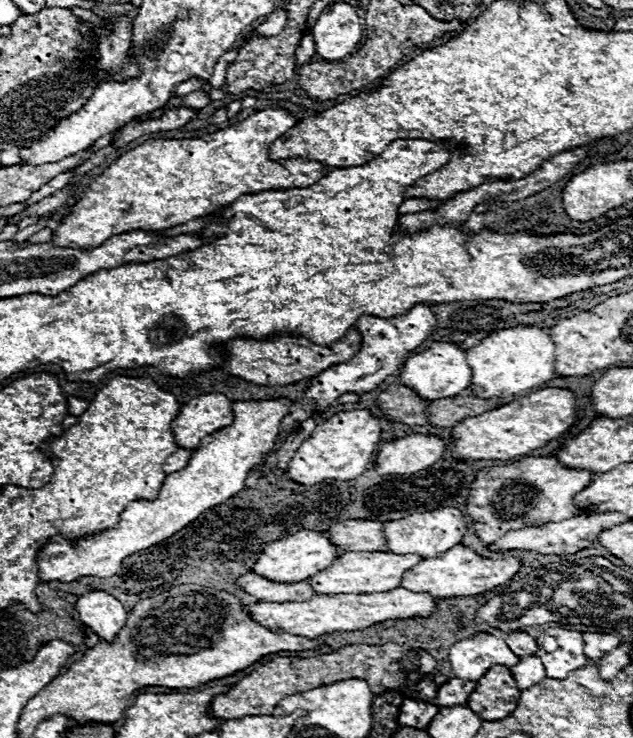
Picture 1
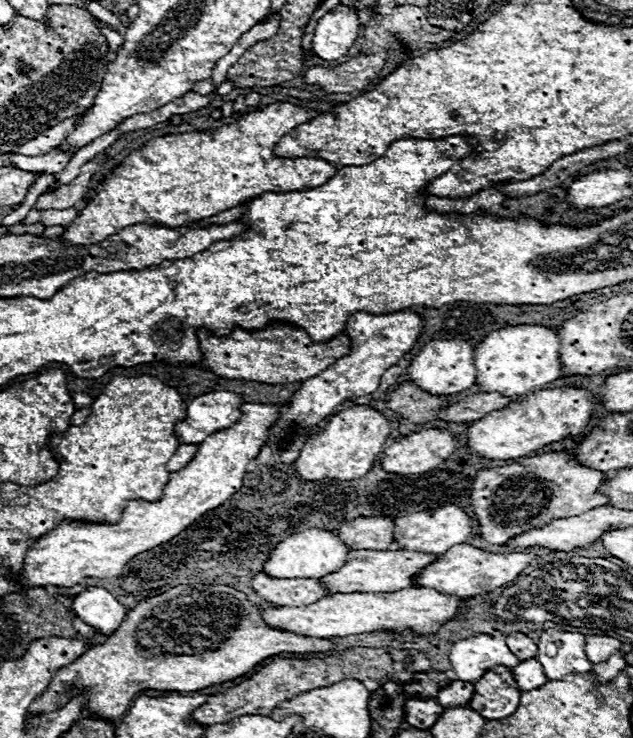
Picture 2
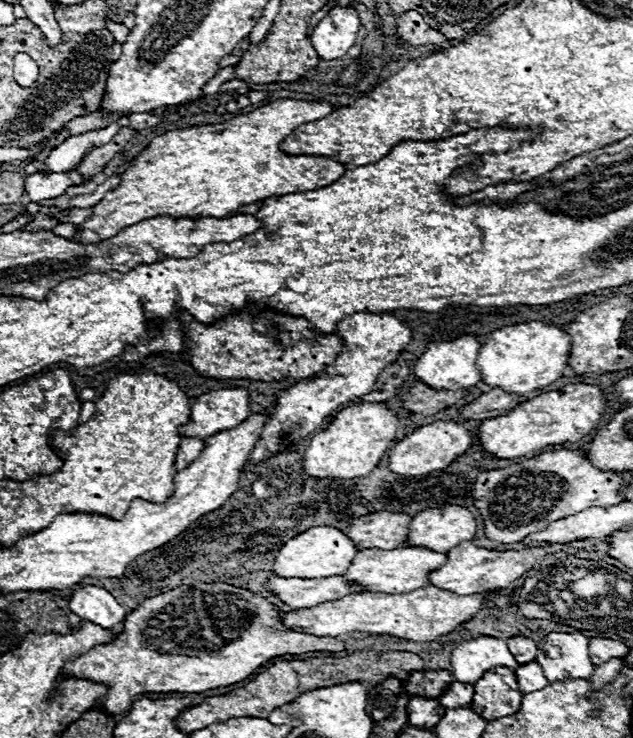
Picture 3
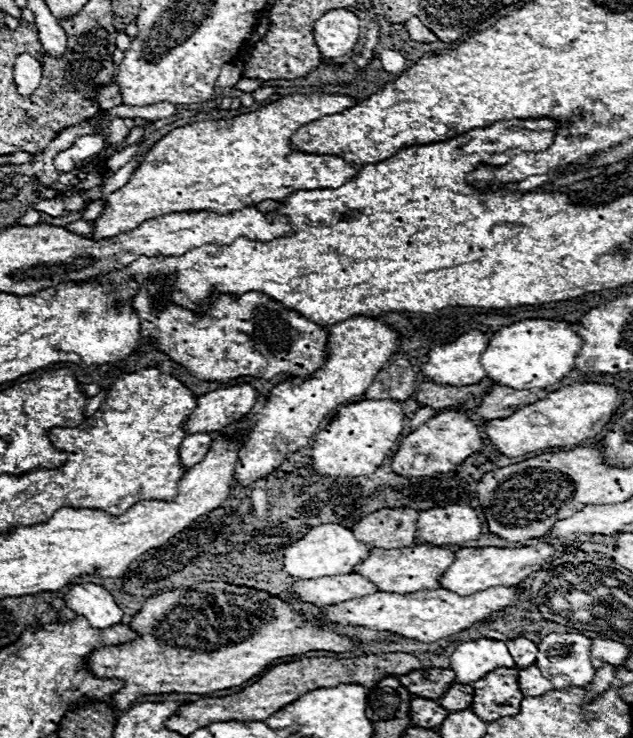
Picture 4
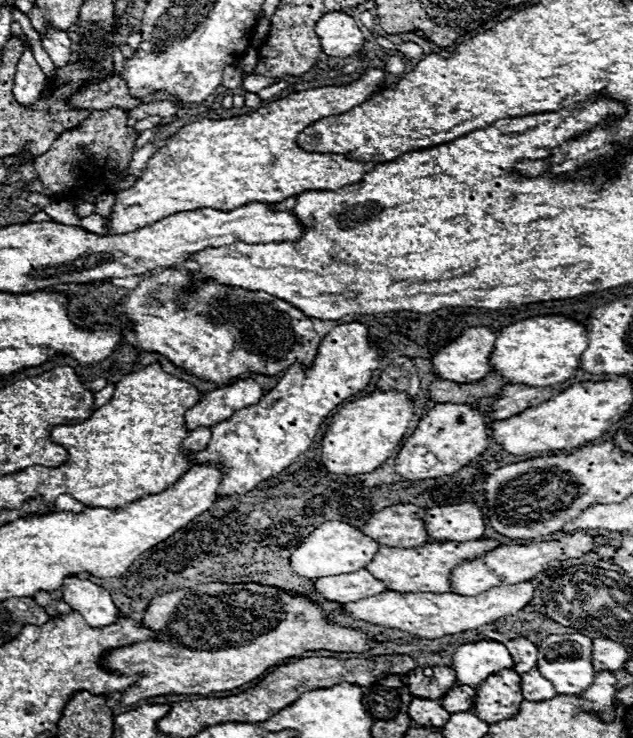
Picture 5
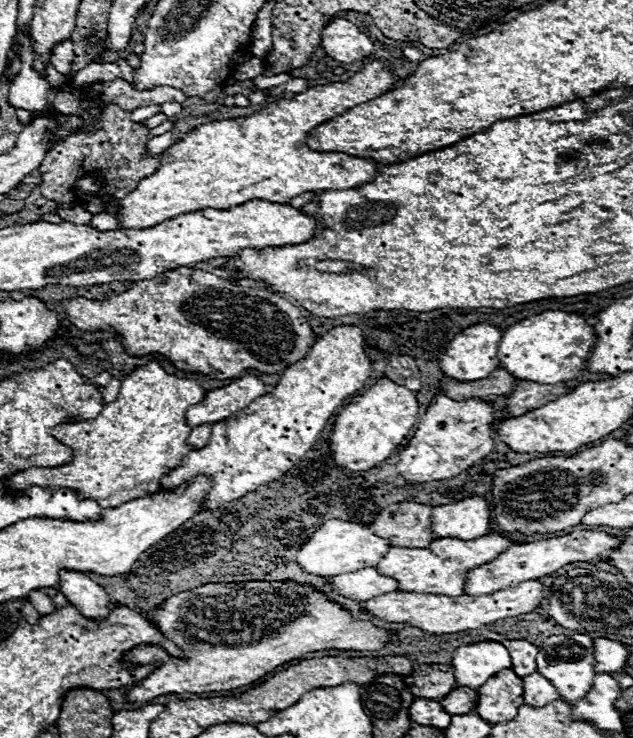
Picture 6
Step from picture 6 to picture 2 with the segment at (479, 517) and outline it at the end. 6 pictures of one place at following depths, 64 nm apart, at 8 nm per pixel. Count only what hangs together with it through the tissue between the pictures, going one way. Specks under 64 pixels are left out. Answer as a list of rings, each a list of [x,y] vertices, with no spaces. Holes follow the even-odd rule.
[[[444,506],[432,512],[414,512],[412,516],[394,520],[394,544],[398,550],[414,550],[414,552],[426,552],[438,556],[450,550],[452,546],[466,542],[470,534],[472,534],[470,516],[458,506]]]

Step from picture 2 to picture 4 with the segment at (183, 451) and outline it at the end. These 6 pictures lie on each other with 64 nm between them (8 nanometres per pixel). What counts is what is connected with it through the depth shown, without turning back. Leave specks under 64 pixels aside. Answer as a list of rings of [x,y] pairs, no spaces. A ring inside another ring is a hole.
[[[186,436],[180,446],[180,464],[184,468],[198,464],[210,448],[212,436]]]

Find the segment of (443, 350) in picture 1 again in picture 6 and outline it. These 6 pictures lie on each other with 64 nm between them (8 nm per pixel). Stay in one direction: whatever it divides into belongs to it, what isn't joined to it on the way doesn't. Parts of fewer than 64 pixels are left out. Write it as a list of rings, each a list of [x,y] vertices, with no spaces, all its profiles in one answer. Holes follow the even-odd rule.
[[[474,324],[472,328],[466,328],[464,332],[460,332],[446,348],[446,352],[440,356],[438,364],[440,370],[460,382],[472,382],[472,380],[480,380],[484,376],[490,376],[490,372],[498,370],[498,342],[502,338],[502,330],[490,324]]]

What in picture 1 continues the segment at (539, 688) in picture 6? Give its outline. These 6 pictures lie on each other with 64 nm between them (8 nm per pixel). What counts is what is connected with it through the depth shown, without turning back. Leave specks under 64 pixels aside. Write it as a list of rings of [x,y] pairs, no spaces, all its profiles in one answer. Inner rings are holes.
[[[522,656],[520,662],[516,666],[512,666],[512,676],[514,676],[518,688],[526,690],[526,688],[534,686],[536,682],[540,682],[542,678],[546,678],[546,670],[538,656]]]

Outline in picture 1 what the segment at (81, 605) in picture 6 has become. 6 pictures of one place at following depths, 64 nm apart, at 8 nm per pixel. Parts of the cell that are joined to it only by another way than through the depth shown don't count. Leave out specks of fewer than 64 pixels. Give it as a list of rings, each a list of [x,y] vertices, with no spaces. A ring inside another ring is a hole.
[[[102,590],[80,596],[74,606],[80,612],[80,620],[106,642],[112,642],[120,628],[126,624],[128,608],[124,608],[114,596]]]

